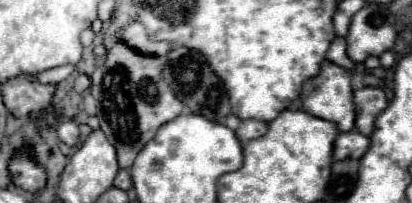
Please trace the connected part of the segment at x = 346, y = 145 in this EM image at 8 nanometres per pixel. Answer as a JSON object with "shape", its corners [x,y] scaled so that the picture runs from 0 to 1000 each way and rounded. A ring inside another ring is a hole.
{"shape":[[[869,640],[850,650],[825,650],[816,700],[811,700],[811,778],[835,788],[835,778],[879,778],[898,719],[898,680],[883,660],[869,660]]]}

